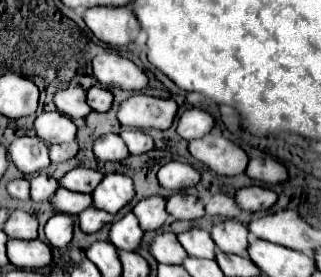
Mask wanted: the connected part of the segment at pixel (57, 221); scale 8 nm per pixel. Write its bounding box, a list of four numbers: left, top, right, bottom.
[45,213,73,249]

